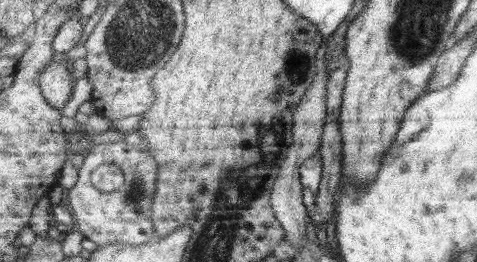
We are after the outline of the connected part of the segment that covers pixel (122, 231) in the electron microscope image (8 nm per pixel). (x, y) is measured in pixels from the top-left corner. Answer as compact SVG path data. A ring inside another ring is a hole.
M125 143L96 144L85 157L85 163L79 170L79 180L70 189L70 206L77 218L75 229L100 245L124 242L131 246L142 246L156 238L155 210L152 208L158 190L158 162L150 154L142 152L140 145ZM104 164L118 165L125 172L125 185L112 192L100 190L93 181L93 172Z

